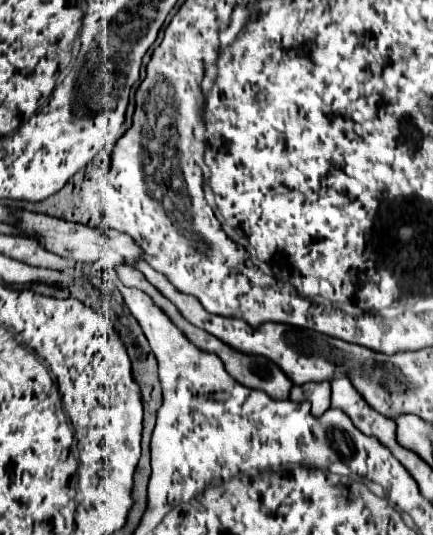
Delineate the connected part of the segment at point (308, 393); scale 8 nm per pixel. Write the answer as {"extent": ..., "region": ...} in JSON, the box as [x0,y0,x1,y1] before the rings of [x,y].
{"extent":[297,381,331,417],"region":[[[323,381],[323,383],[307,383],[303,387],[297,387],[297,391],[303,393],[303,399],[311,403],[311,415],[319,417],[323,415],[327,409],[329,409],[329,395],[331,395],[331,389],[329,389],[329,383]]]}

